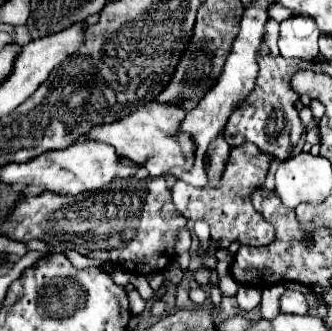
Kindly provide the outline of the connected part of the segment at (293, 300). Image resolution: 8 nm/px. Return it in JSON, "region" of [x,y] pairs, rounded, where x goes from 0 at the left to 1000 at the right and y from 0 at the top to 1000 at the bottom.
{"region":[[[858,879],[846,891],[846,940],[852,946],[889,946],[889,952],[925,952],[931,946],[931,909],[925,909],[919,885]]]}

